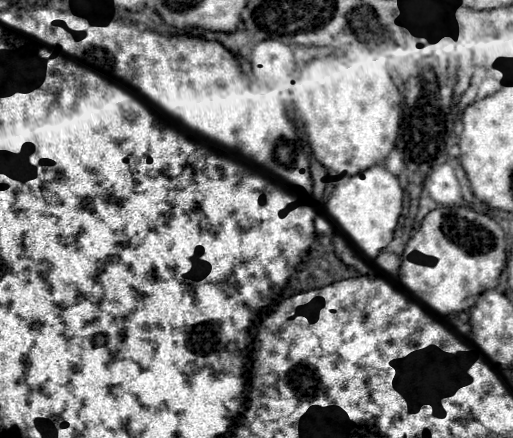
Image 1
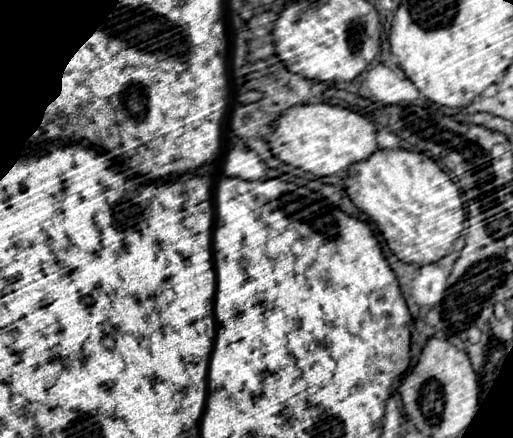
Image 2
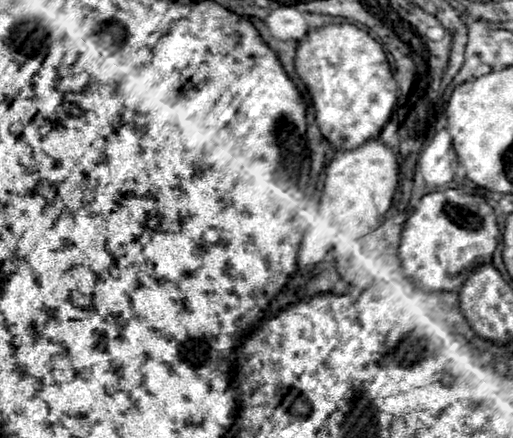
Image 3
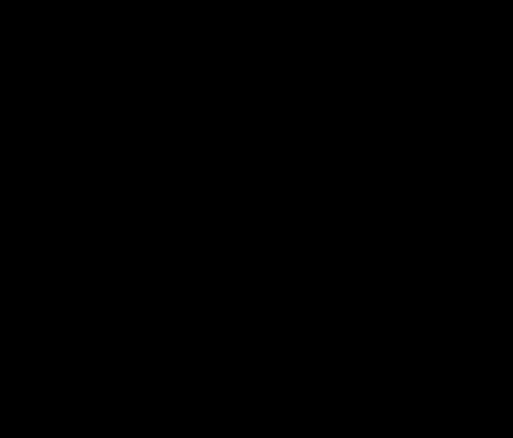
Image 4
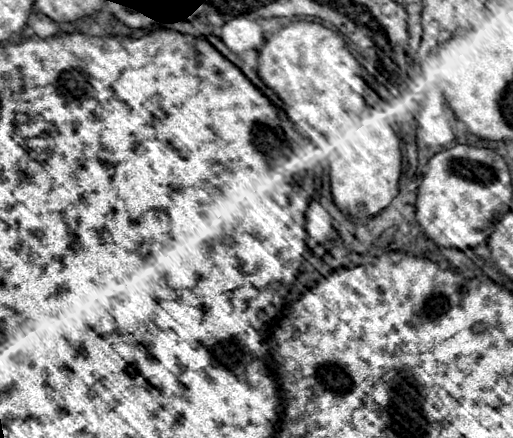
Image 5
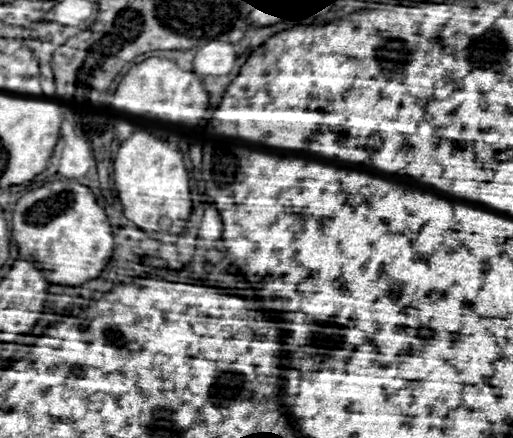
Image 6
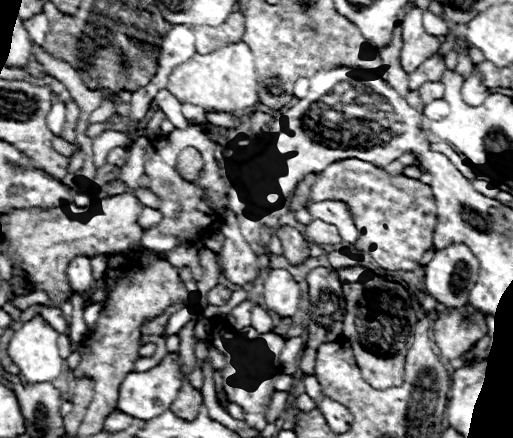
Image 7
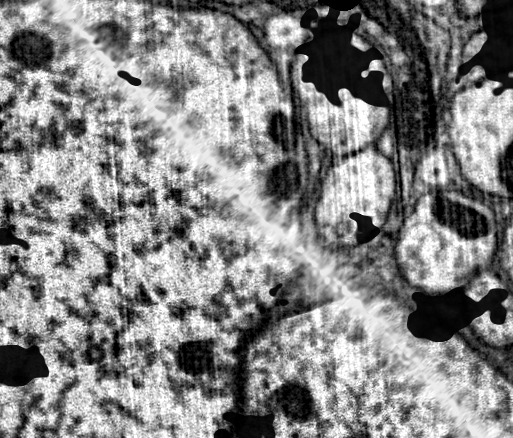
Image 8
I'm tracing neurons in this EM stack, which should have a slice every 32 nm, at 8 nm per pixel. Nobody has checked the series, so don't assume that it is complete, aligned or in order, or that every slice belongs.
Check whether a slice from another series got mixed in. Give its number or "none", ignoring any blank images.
7

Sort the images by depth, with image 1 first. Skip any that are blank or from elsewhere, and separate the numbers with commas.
1, 8, 6, 5, 3, 2

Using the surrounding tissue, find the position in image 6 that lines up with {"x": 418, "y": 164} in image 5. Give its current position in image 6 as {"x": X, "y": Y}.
{"x": 99, "y": 189}

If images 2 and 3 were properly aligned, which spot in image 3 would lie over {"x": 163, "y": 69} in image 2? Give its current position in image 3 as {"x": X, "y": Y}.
{"x": 334, "y": 399}

